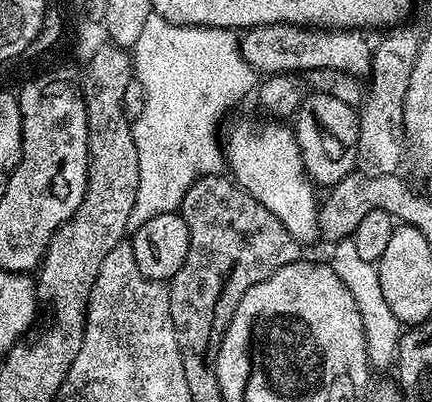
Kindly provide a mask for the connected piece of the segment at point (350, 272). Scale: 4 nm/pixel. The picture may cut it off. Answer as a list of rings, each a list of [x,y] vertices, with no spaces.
[[[353,238],[337,241],[331,249],[333,251],[330,264],[333,270],[336,271],[336,275],[340,276],[341,281],[348,287],[348,291],[351,291],[357,303],[357,309],[361,313],[361,319],[365,325],[366,353],[369,356],[371,366],[377,370],[389,364],[391,366],[397,356],[402,325],[392,313],[392,309],[388,307],[386,300],[384,300],[377,266],[357,254],[356,243]]]

